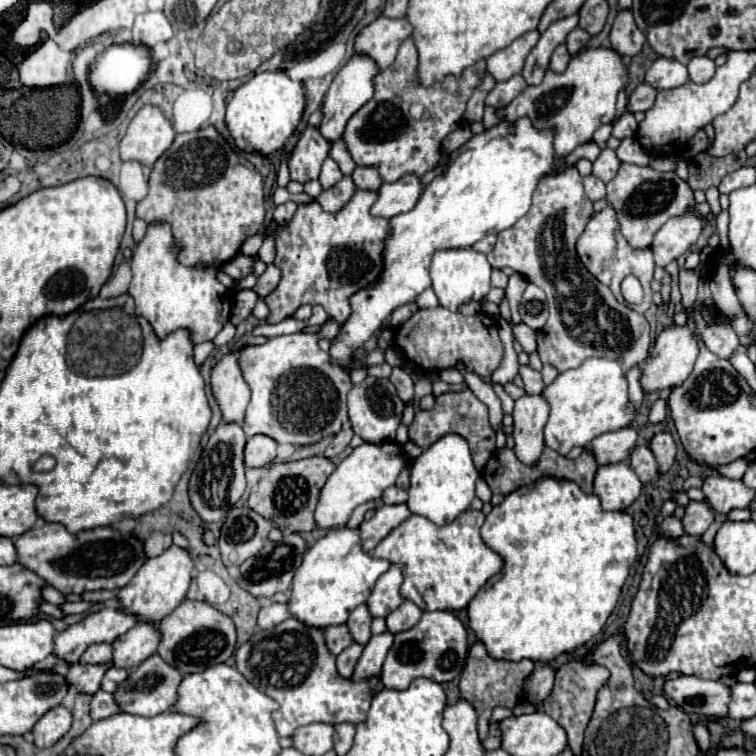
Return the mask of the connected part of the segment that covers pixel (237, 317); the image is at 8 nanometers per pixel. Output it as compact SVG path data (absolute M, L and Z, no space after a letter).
M241 290L241 292L237 292L235 294L235 304L231 312L230 322L233 322L233 324L243 322L251 314L257 298L259 296L253 290Z

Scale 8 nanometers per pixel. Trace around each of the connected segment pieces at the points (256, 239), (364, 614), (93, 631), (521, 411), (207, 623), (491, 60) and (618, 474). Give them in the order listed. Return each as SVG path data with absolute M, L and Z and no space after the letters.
M255 234L249 240L245 240L245 244L241 244L241 250L239 252L245 254L245 256L255 256L257 250L261 248L261 244L263 244L263 236L261 234Z
M365 604L357 606L351 612L351 616L347 620L347 628L349 628L349 632L353 632L353 642L367 644L367 640L371 638L371 630L369 630L371 628L371 616L369 616Z
M107 606L99 612L91 612L79 624L73 624L67 630L59 632L59 638L55 638L53 654L69 664L75 664L79 662L79 656L85 652L85 648L101 642L111 644L135 624L137 616L123 614L115 606Z
M541 394L523 396L515 400L513 410L513 438L515 452L523 464L533 464L541 456L543 444L543 426L549 416L549 406Z
M183 600L173 614L161 620L157 628L161 628L161 644L157 646L157 654L169 666L177 668L183 676L193 672L203 672L213 664L227 662L227 658L235 652L233 620L207 602Z
M527 32L519 36L513 44L509 44L505 50L495 52L493 56L487 58L487 72L499 82L499 80L509 80L511 76L519 74L523 70L523 62L531 48L537 44L539 32Z
M627 462L599 466L595 474L595 496L607 512L629 508L641 492L641 482Z

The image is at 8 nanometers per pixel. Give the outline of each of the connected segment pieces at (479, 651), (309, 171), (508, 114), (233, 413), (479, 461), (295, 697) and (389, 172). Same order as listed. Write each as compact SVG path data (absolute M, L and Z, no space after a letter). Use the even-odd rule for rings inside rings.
M481 642L473 644L467 656L467 664L461 672L459 680L459 692L463 700L469 700L477 712L477 732L479 740L485 740L489 734L489 718L491 710L495 706L505 706L505 708L515 708L515 704L523 696L523 682L525 678L533 672L533 662L531 660L521 660L521 662L507 662L507 660L493 660L485 646Z
M307 126L289 156L291 180L297 180L301 184L305 184L307 180L315 180L319 176L323 160L329 156L329 150L331 144L321 136L319 128Z
M589 48L573 56L563 74L555 74L553 70L547 70L539 86L529 86L511 104L497 108L495 114L499 120L509 122L511 132L513 132L515 120L523 116L527 116L535 128L553 128L555 130L555 136L553 136L555 158L565 158L577 146L589 142L593 132L601 124L607 124L613 120L617 94L627 84L629 84L627 66L615 50Z
M239 352L223 356L211 372L211 392L223 412L223 422L243 422L251 390L245 384L239 364Z
M471 390L441 394L441 396L437 396L437 402L431 410L421 410L419 406L415 406L415 420L409 426L411 442L415 442L419 448L425 450L449 432L459 434L467 440L477 470L481 470L487 464L489 456L493 456L493 452L495 452L495 430L491 428L491 424L487 420L487 406Z
M287 618L271 630L257 630L237 650L237 670L263 694L279 702L273 722L279 736L293 736L299 726L313 722L339 724L365 720L371 694L367 680L353 682L341 678L335 668L335 656L329 654L323 630L309 628L297 618Z
M407 38L401 44L395 62L387 70L377 72L377 76L373 78L373 98L351 116L343 132L345 148L349 150L355 164L377 168L383 182L395 182L403 174L423 176L425 172L439 166L443 158L441 142L449 132L457 128L469 96L481 84L485 74L485 62L479 62L467 68L459 78L447 76L443 82L437 82L431 88L423 88L417 80L415 68L417 48L413 40ZM413 104L421 104L429 112L429 120L413 120L409 116L409 108Z

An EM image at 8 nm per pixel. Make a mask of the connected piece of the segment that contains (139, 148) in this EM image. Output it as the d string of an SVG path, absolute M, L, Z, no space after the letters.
M143 106L119 142L121 160L137 160L143 166L153 166L171 146L173 138L173 124L163 116L163 112L157 106Z

